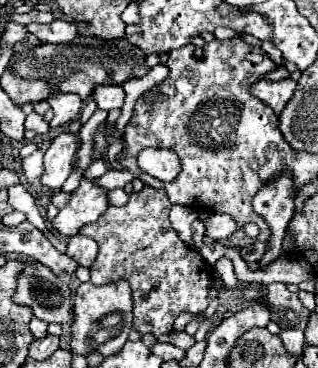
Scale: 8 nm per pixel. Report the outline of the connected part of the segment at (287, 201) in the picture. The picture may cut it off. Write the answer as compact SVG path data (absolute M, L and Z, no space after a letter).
M282 174L280 178L274 178L268 186L264 186L256 198L252 200L252 206L256 214L260 214L270 230L272 238L268 240L270 250L266 250L264 258L260 260L262 266L270 264L282 254L282 240L284 240L284 230L292 218L294 210L294 190L292 190L292 178L288 174Z

